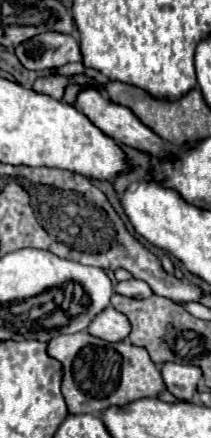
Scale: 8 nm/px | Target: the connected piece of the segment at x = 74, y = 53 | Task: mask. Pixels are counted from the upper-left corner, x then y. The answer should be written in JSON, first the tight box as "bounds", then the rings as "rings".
{"bounds":[16,32,82,70],"rings":[[[44,32],[16,48],[16,56],[28,70],[60,68],[68,62],[82,62],[78,42],[70,34]]]}

